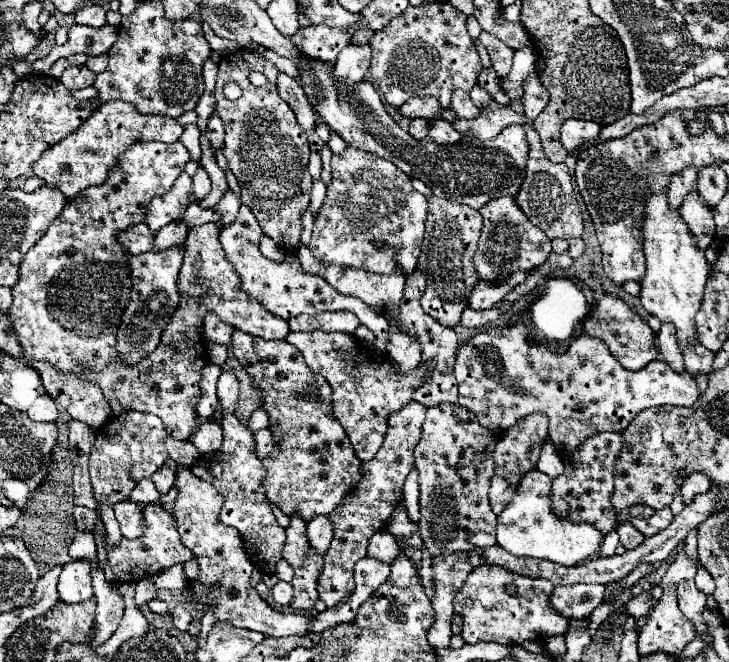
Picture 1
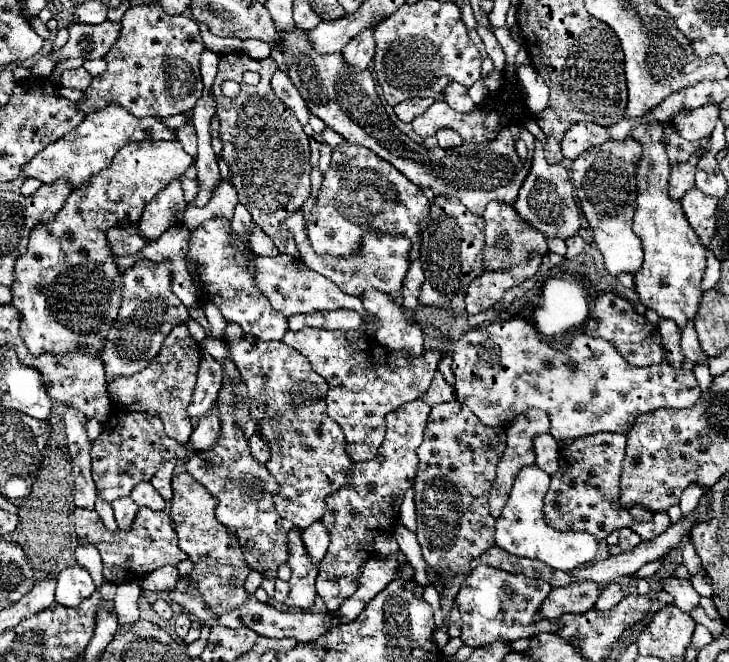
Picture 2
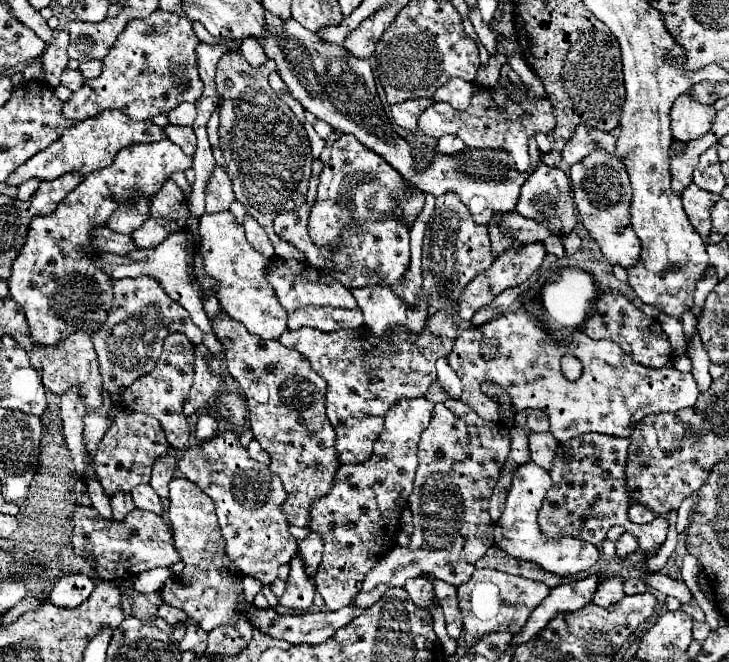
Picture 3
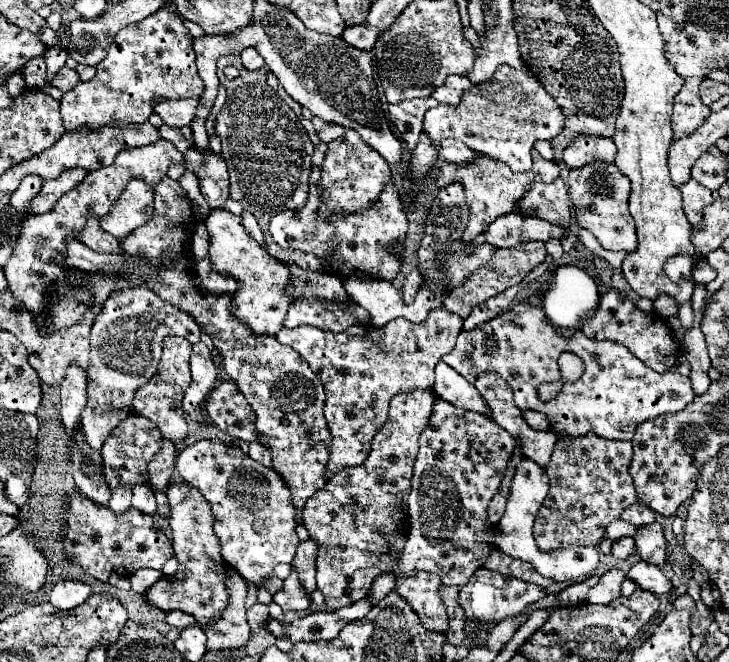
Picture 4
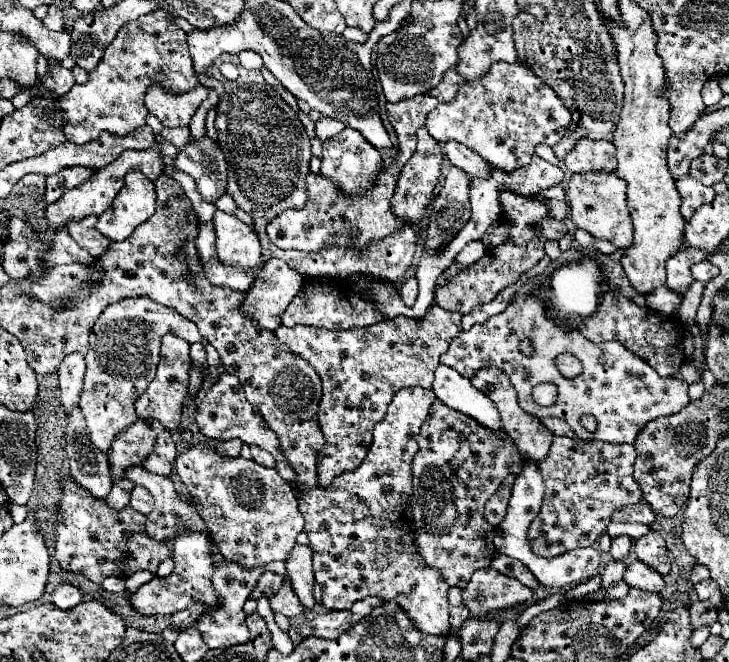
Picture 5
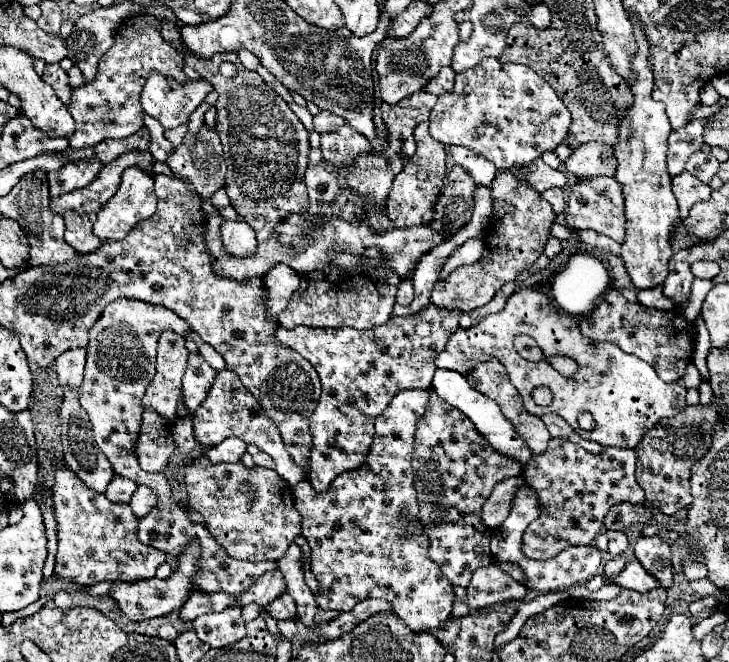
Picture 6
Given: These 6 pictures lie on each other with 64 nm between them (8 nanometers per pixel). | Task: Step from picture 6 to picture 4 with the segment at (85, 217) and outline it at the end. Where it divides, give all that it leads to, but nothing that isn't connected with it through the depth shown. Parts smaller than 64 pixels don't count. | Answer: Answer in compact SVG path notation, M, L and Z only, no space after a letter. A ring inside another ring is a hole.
M88 218L86 226L78 232L76 236L82 244L86 244L88 248L92 248L94 252L100 252L100 254L114 254L114 252L120 252L120 242L110 236L108 232L104 232L98 224L96 218Z

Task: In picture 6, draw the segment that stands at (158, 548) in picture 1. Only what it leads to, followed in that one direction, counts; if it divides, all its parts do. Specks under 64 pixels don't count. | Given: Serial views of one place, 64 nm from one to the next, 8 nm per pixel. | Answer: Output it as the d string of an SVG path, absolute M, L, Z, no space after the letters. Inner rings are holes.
M58 464L54 474L54 508L58 520L58 554L54 572L60 578L84 586L94 586L98 582L130 582L154 578L158 566L166 562L164 552L138 540L138 518L128 504L108 502L106 496L84 486L84 482L64 464Z

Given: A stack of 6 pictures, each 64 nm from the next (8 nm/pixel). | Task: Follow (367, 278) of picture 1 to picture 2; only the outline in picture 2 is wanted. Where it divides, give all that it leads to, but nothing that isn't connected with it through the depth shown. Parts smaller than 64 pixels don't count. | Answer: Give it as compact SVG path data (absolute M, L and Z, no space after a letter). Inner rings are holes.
M302 210L288 216L288 220L284 220L284 224L280 224L280 228L292 232L296 246L300 250L300 260L304 264L308 264L310 270L316 270L322 276L330 278L334 284L338 284L340 288L344 288L344 292L348 292L352 296L360 296L366 288L378 288L378 290L390 292L390 294L394 294L402 288L402 280L404 280L408 266L410 266L410 250L412 250L410 238L406 238L406 236L368 232L368 236L364 236L364 240L362 240L364 252L360 252L360 254L356 252L356 256L336 258L336 256L320 256L314 252L308 236L306 236L306 224L304 224Z

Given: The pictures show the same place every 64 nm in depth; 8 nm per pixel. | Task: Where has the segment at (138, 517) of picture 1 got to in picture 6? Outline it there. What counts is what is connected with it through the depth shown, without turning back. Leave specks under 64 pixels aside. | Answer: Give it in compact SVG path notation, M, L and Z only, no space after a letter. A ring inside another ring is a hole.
M114 476L112 482L108 484L108 488L104 490L104 496L114 502L114 504L124 504L130 500L130 496L134 494L134 490L138 488L138 484L134 480L122 478L122 476Z

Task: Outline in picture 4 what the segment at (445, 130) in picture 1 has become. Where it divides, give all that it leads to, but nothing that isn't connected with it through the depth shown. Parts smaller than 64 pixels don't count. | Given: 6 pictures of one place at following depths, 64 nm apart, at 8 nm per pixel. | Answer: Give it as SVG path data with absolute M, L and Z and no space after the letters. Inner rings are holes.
M446 138L440 142L440 154L450 164L470 164L472 158L476 158L476 152L470 150L464 142L456 138Z

